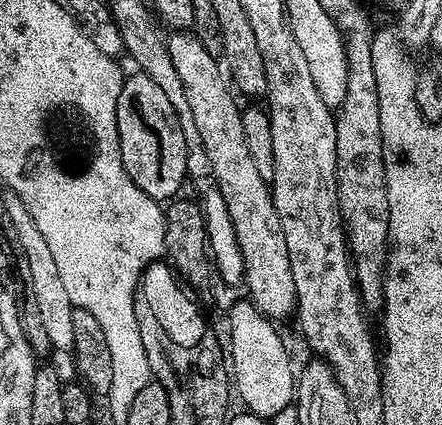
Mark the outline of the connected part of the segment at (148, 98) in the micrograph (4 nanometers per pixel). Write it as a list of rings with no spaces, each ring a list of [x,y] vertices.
[[[135,72],[119,87],[120,95],[116,105],[118,140],[122,152],[122,164],[142,192],[157,200],[172,200],[177,197],[180,185],[188,178],[186,168],[186,140],[180,131],[178,116],[170,100],[158,86],[143,72]]]

